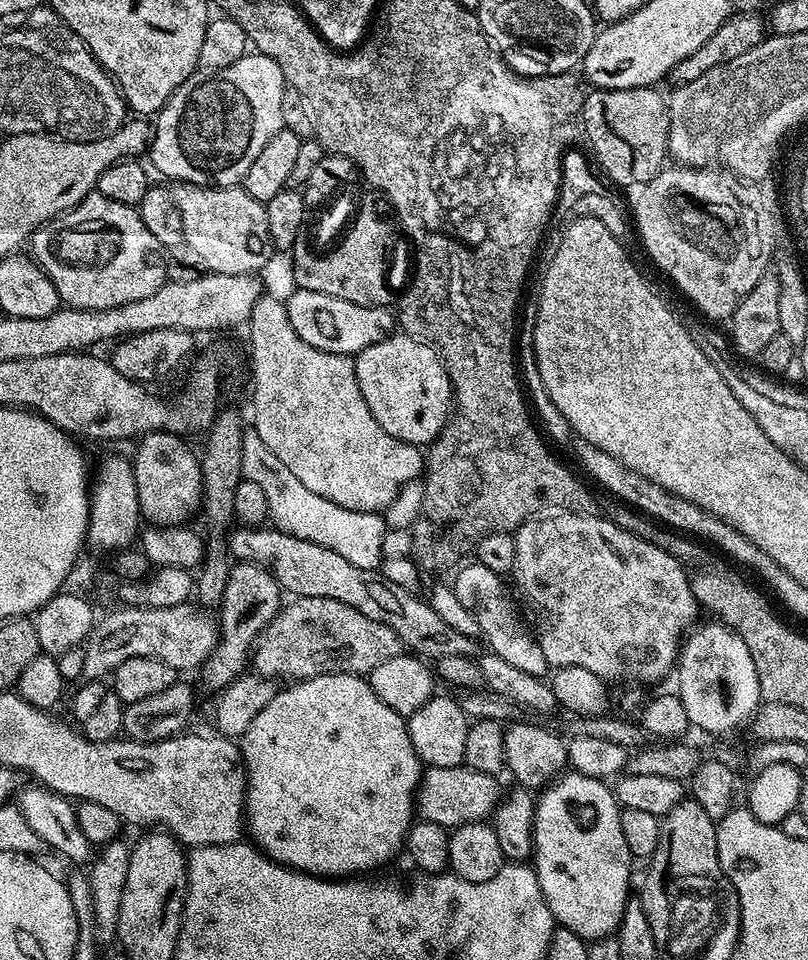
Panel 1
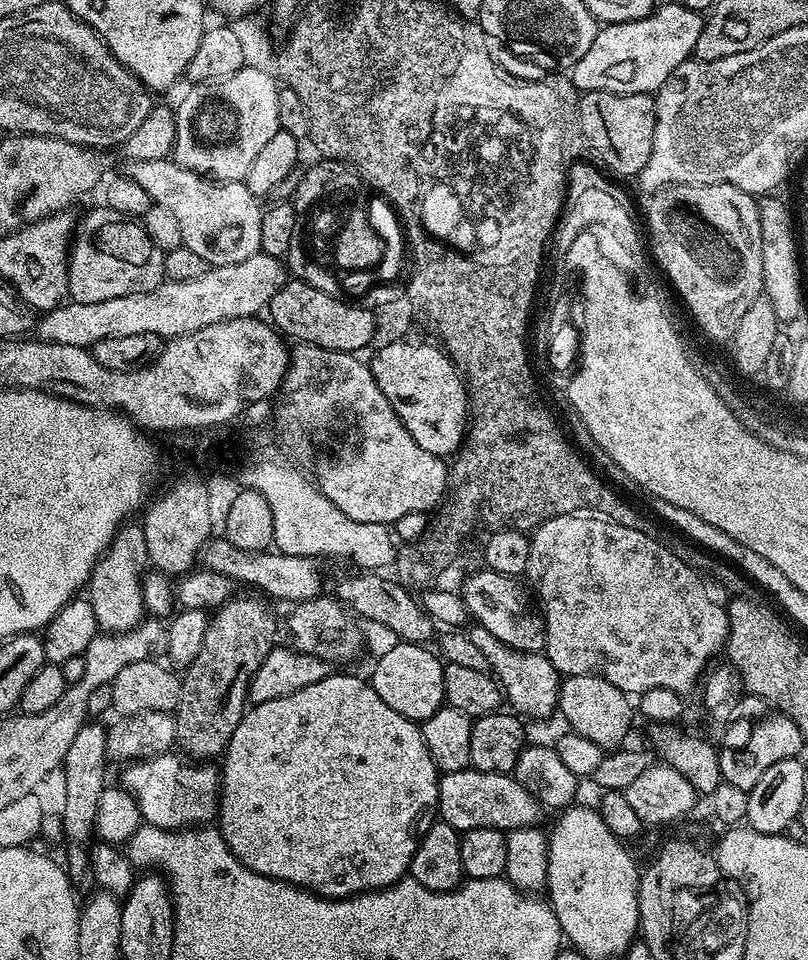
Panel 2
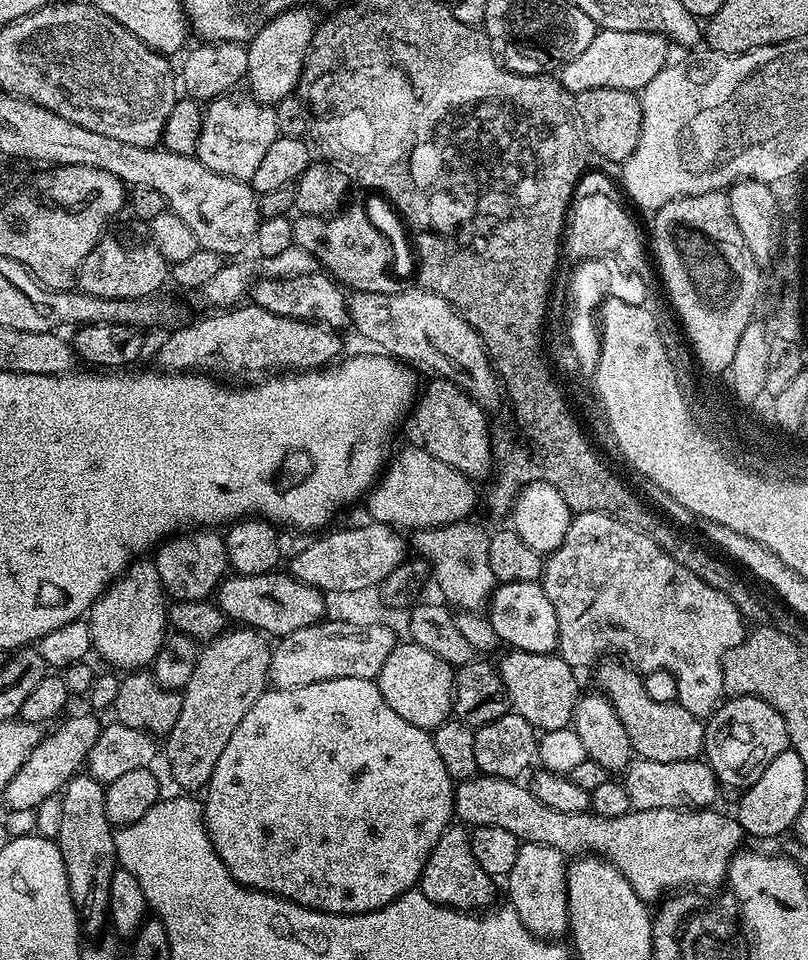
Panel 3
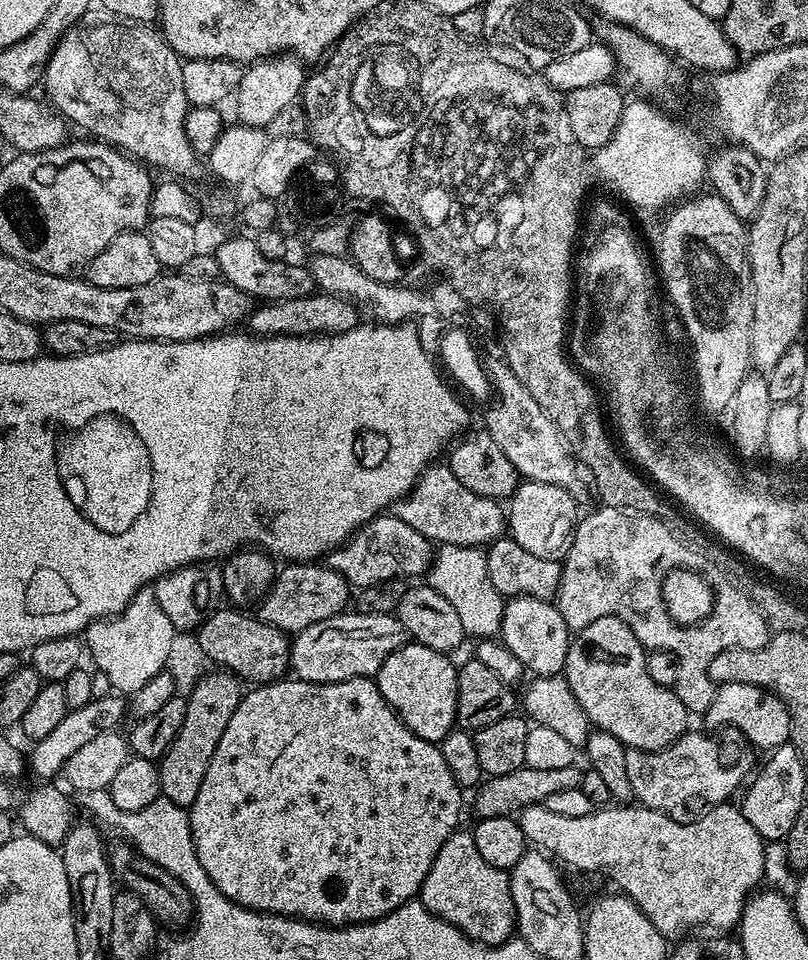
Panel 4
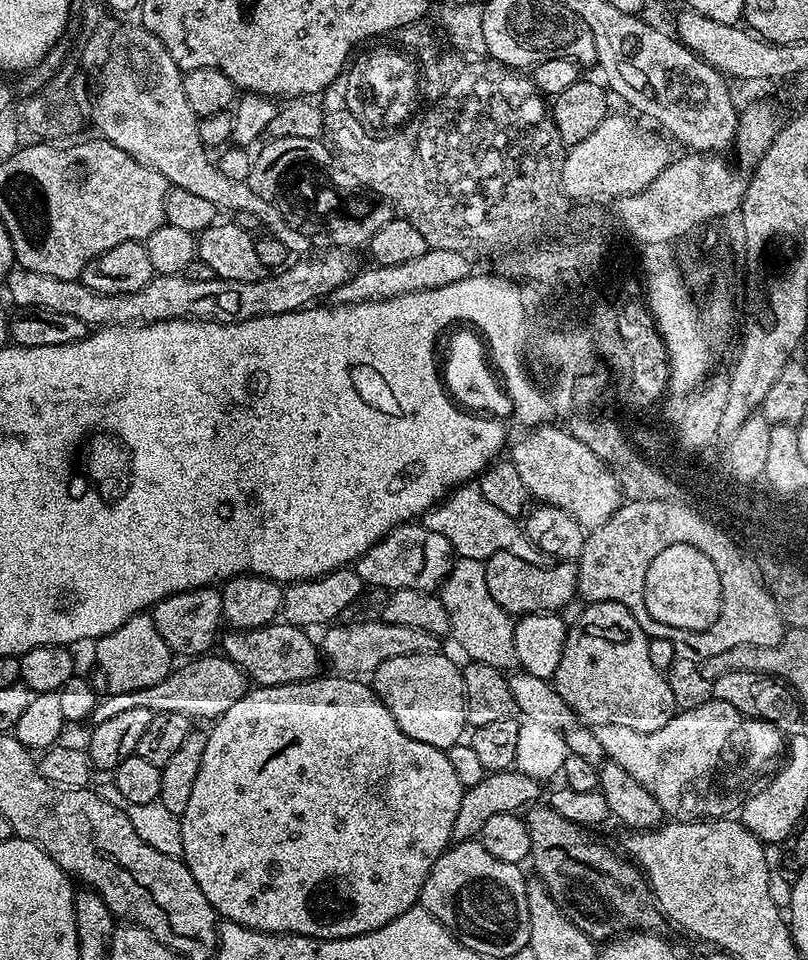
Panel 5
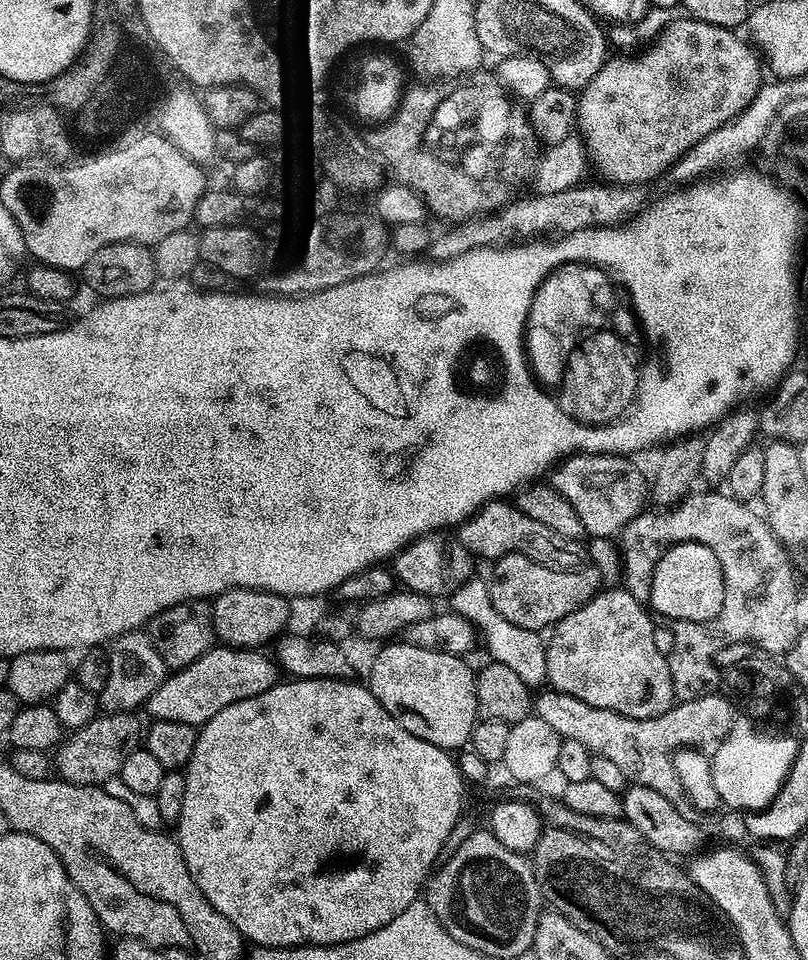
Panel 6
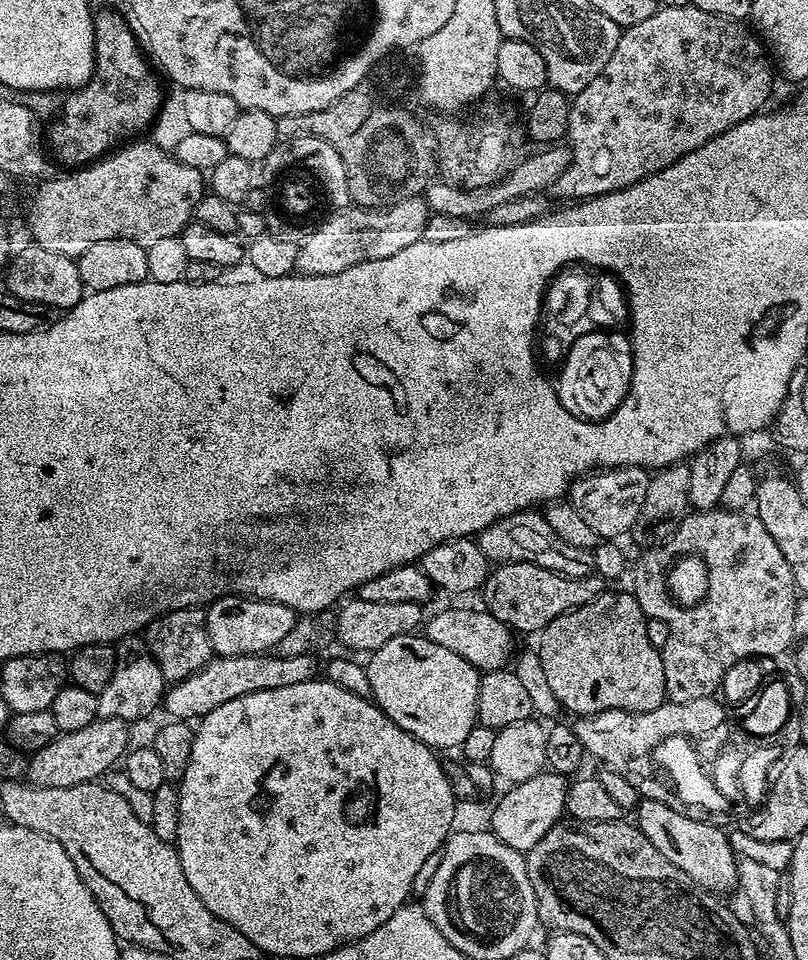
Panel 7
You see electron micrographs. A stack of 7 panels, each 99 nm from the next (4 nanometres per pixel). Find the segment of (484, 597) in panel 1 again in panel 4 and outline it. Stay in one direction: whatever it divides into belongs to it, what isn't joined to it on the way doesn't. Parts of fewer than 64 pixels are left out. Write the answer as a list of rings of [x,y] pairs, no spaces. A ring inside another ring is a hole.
[[[511,597],[504,606],[500,640],[518,660],[525,671],[537,676],[557,676],[565,666],[572,632],[555,603],[542,599]]]

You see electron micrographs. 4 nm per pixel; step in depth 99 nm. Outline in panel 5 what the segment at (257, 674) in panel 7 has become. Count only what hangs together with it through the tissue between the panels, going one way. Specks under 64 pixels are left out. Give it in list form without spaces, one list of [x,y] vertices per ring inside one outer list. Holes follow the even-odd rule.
[[[205,654],[187,661],[179,668],[171,669],[162,680],[146,690],[126,691],[107,693],[103,695],[96,703],[95,710],[92,711],[91,723],[93,725],[106,722],[109,718],[114,718],[117,714],[122,714],[125,710],[148,709],[153,714],[158,713],[178,713],[186,714],[191,720],[206,718],[208,722],[215,720],[238,698],[242,698],[250,690],[250,680],[245,675],[243,669],[229,660],[223,654]]]

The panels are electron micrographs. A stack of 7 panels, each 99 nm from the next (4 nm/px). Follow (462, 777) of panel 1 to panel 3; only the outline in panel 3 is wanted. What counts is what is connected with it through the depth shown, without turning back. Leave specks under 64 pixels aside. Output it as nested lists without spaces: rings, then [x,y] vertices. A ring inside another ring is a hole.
[[[483,774],[459,781],[454,788],[454,816],[457,821],[478,828],[502,826],[502,830],[510,830],[510,834],[514,834],[525,844],[538,842],[542,846],[554,846],[554,850],[565,854],[595,854],[613,864],[626,878],[626,882],[634,886],[634,894],[638,894],[638,898],[645,902],[653,902],[663,892],[687,889],[684,888],[687,884],[705,884],[712,888],[715,884],[725,883],[730,862],[741,851],[740,839],[745,839],[746,833],[740,827],[739,820],[731,815],[723,816],[720,812],[712,811],[716,810],[651,808],[631,810],[620,817],[602,817],[591,810],[578,814],[562,814],[562,810],[553,810],[551,806],[538,802],[538,798],[534,798],[534,794],[523,783]]]

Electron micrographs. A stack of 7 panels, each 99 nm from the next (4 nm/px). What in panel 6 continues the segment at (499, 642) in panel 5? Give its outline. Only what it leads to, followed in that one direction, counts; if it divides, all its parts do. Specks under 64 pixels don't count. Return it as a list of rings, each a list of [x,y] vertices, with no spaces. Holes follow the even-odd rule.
[[[473,578],[466,581],[465,584],[455,585],[451,592],[451,611],[476,625],[477,631],[482,635],[482,644],[488,647],[488,652],[492,655],[489,657],[495,663],[510,666],[510,670],[514,670],[514,674],[518,674],[518,678],[522,678],[522,682],[526,682],[529,689],[539,689],[541,687],[539,684],[543,685],[548,678],[545,645],[542,640],[539,640],[541,637],[530,630],[522,630],[518,626],[514,626],[514,622],[506,622],[506,618],[502,618],[502,614],[498,614],[498,610],[494,610],[494,602],[490,602],[487,579]]]

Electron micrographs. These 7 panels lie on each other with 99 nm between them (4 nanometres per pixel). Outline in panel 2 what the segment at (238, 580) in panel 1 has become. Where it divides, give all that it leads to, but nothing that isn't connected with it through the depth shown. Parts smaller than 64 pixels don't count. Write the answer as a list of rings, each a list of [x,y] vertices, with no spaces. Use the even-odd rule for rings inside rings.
[[[233,595],[211,613],[202,650],[198,650],[198,658],[183,669],[182,694],[174,713],[178,726],[176,742],[179,751],[193,761],[208,762],[223,757],[246,711],[252,675],[277,643],[273,605],[263,595],[250,595],[254,596]]]

